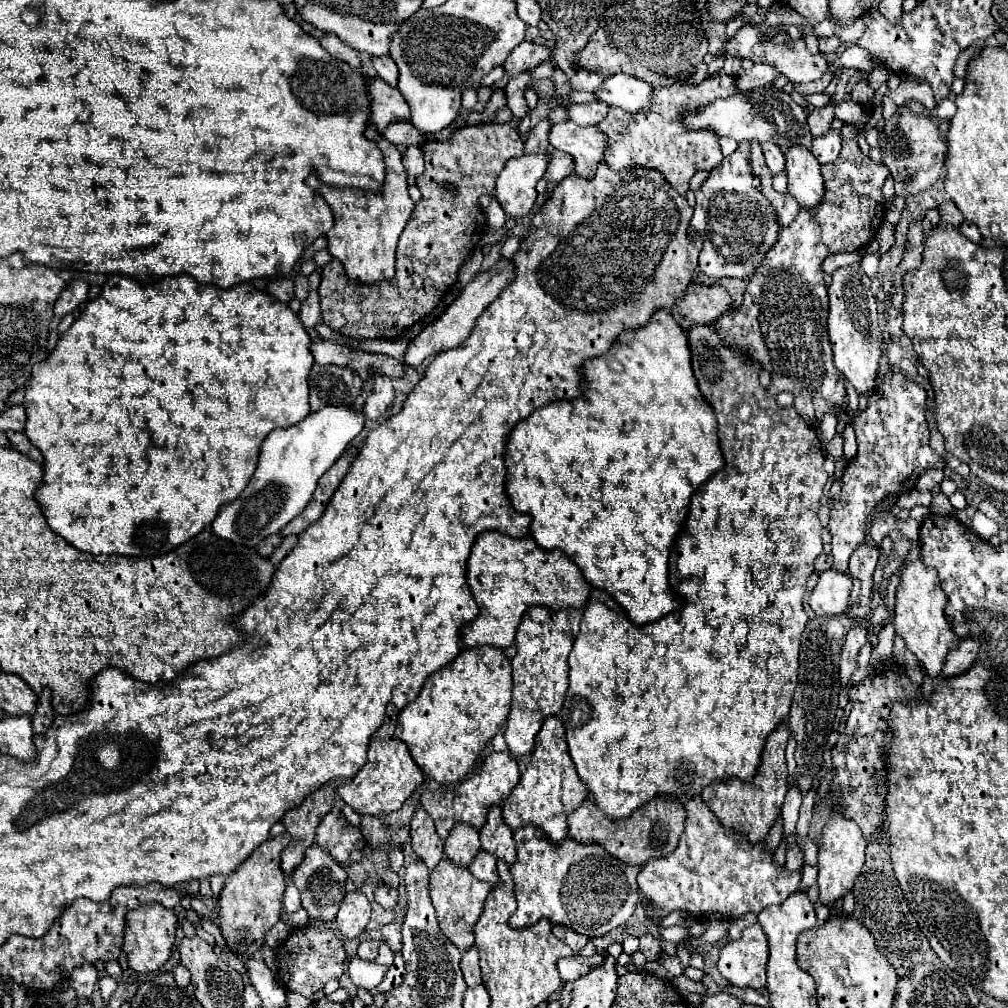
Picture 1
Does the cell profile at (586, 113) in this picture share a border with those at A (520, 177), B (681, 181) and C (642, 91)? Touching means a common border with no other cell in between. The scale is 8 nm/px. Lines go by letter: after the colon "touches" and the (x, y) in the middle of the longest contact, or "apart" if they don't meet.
A: apart
B: touches (604, 117)
C: touches (605, 102)

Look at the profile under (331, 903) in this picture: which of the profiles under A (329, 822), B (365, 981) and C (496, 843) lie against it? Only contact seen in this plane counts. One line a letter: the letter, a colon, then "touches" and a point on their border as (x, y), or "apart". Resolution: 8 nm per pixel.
A: touches (328, 854)
B: apart
C: apart

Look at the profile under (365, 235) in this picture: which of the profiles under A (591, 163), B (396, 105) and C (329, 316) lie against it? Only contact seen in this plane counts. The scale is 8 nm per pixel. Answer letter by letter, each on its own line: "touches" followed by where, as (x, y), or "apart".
A: apart
B: touches (376, 128)
C: touches (395, 258)

